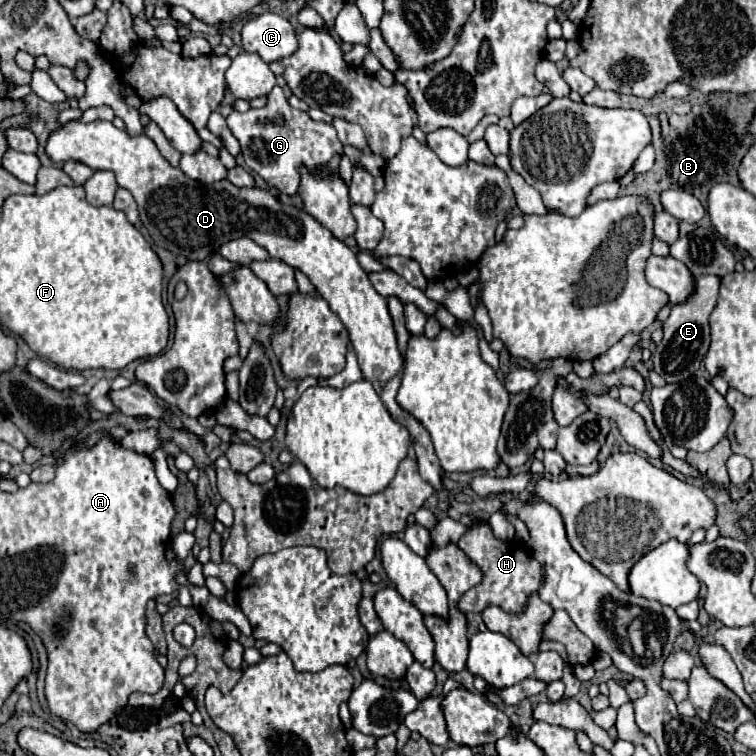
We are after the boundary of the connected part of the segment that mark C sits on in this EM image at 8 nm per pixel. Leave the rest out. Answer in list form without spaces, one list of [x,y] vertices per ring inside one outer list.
[[[275,13],[249,19],[241,31],[243,49],[257,53],[265,63],[281,61],[297,51],[297,35],[291,23]]]

